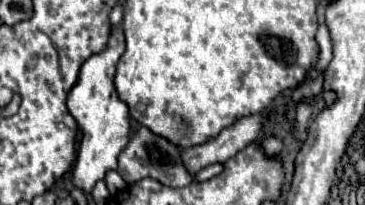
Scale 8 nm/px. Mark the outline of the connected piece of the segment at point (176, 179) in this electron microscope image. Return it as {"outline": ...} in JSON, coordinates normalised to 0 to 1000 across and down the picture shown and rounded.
{"outline":[[[384,620],[351,688],[351,707],[340,717],[340,737],[323,766],[323,844],[334,854],[334,873],[345,893],[373,893],[395,863],[416,863],[460,912],[510,912],[532,883],[532,854],[510,824],[510,805],[493,776],[499,727],[482,717],[477,698],[466,698],[460,678],[416,649],[400,620]]]}

